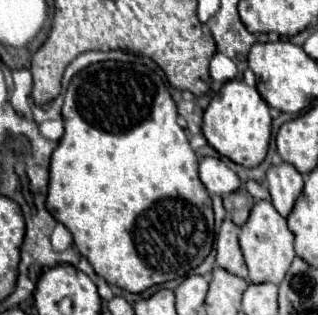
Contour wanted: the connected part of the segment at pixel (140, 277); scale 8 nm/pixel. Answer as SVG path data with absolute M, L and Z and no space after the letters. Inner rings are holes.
M104 61L86 67L74 79L70 81L64 97L64 107L62 107L62 117L64 117L64 137L60 139L58 147L52 153L50 161L50 189L48 189L48 199L46 199L46 209L54 215L56 221L68 227L68 231L74 237L74 247L78 249L80 255L84 255L94 271L104 277L110 285L116 285L120 289L126 289L130 293L142 293L150 289L152 285L160 285L166 281L174 281L180 277L190 275L210 253L212 243L214 243L214 213L212 213L212 201L198 177L198 157L194 149L188 143L186 131L176 123L178 121L178 109L172 99L172 95L166 89L166 83L162 77L148 69L142 63L120 63L120 61Z

